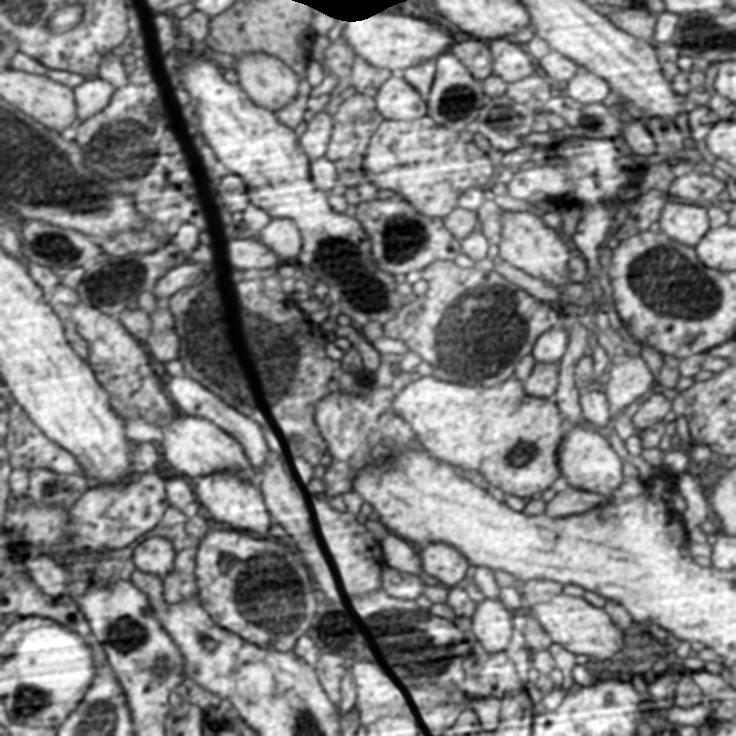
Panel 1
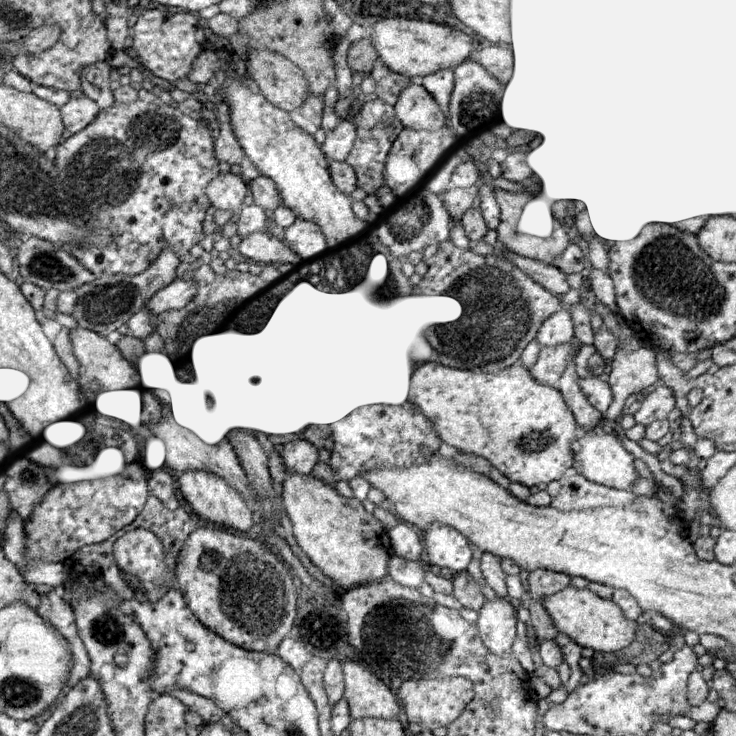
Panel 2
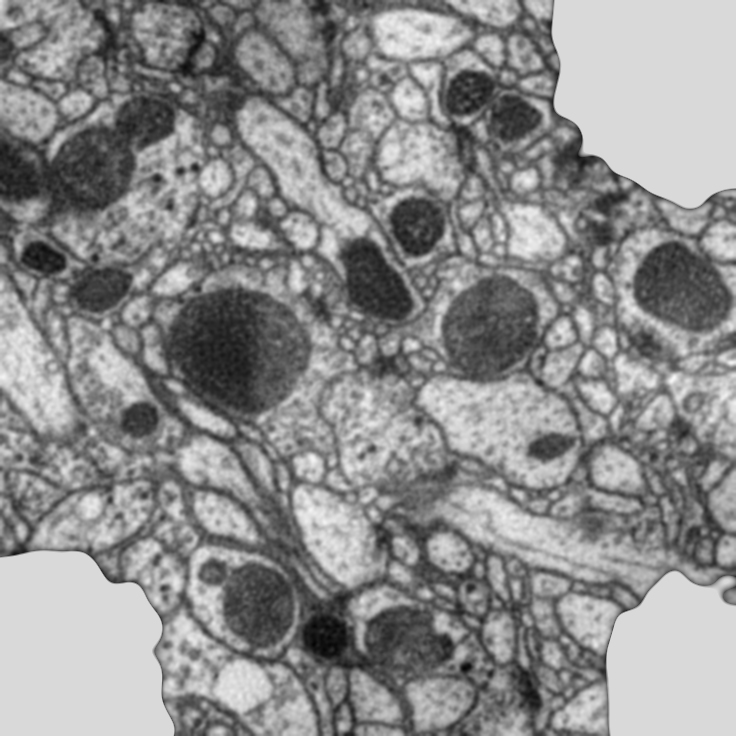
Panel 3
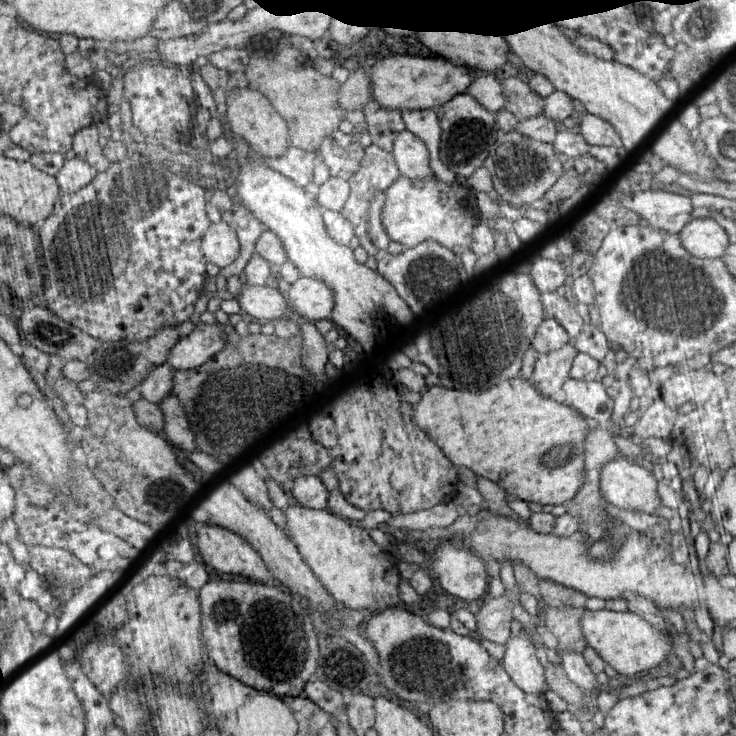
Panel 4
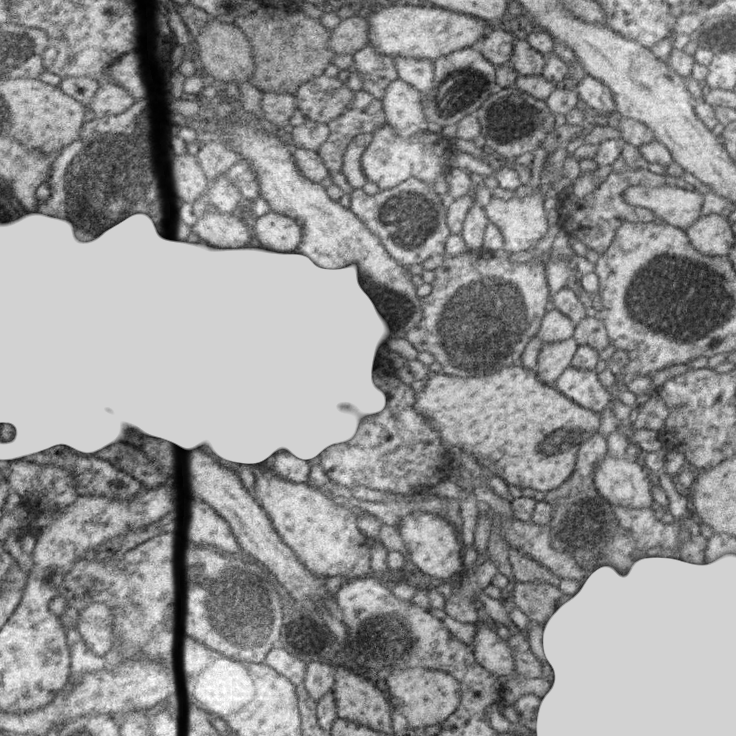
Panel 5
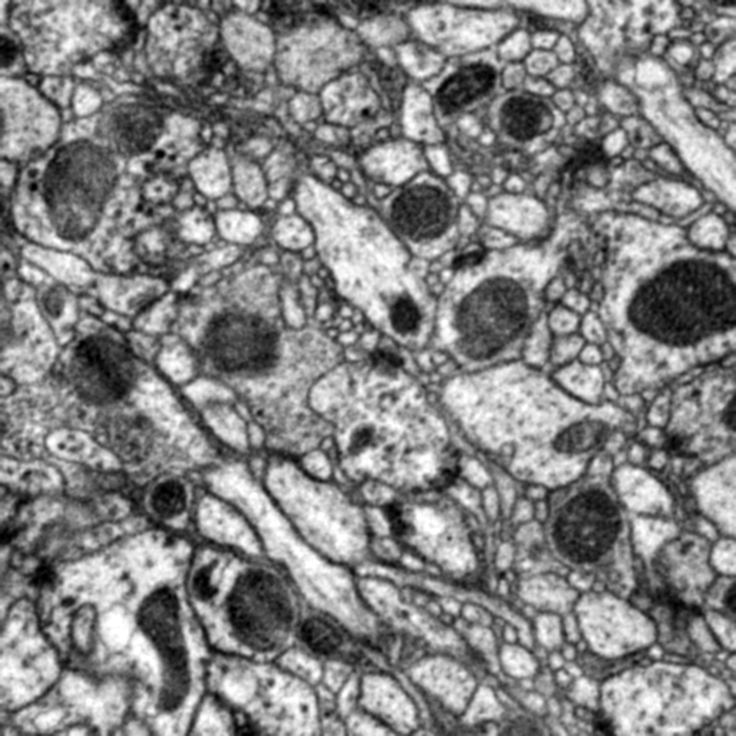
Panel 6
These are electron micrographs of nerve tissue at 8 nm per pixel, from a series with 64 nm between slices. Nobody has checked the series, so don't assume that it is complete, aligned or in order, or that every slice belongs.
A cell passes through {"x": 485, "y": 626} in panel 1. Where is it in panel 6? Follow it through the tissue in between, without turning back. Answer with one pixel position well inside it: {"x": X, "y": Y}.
{"x": 516, "y": 661}

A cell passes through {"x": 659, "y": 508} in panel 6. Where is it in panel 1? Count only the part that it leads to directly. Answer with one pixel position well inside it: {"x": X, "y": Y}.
{"x": 589, "y": 462}

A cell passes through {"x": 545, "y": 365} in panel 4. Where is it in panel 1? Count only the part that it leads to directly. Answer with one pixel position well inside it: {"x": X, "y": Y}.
{"x": 544, "y": 382}

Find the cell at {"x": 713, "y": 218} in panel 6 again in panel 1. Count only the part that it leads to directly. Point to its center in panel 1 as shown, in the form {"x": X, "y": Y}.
{"x": 730, "y": 248}

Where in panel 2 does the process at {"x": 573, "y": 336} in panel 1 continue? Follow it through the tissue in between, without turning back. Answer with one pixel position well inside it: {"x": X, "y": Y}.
{"x": 589, "y": 418}

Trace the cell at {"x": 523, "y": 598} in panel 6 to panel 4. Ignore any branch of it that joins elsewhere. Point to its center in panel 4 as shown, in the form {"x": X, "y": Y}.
{"x": 565, "y": 623}

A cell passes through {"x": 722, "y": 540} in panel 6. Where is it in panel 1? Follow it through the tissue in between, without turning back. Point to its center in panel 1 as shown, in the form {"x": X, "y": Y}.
{"x": 731, "y": 553}

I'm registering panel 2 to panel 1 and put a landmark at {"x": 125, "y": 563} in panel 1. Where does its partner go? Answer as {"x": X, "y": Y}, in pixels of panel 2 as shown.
{"x": 107, "y": 557}

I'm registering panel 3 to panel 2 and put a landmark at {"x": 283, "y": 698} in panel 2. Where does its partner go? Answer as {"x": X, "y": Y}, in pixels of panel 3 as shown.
{"x": 286, "y": 702}

